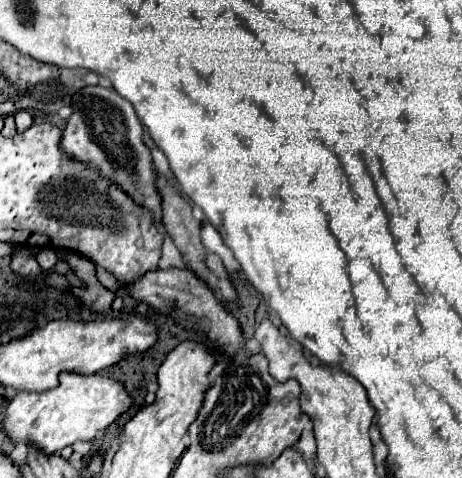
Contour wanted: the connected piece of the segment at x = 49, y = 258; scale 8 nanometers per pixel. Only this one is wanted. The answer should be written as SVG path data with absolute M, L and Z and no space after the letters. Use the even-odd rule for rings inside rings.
M45 248L43 252L37 254L37 262L43 270L51 270L55 264L57 264L57 256L55 256L55 250L51 248Z

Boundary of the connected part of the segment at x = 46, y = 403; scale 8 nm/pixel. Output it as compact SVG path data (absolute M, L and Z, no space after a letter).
M63 372L59 382L61 384L57 388L39 394L19 392L15 398L11 398L5 408L1 432L9 436L13 444L23 440L25 444L33 444L43 454L55 454L79 440L93 440L97 430L107 428L131 406L131 398L125 392L123 384L111 378L99 374L73 376L69 372Z

